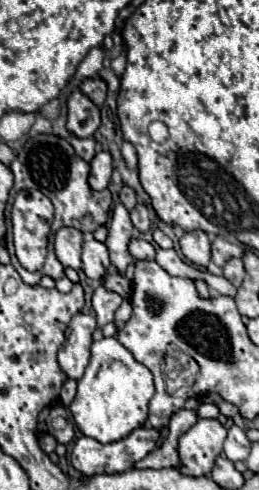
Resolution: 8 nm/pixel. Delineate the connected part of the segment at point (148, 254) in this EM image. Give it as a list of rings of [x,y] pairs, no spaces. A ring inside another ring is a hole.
[[[135,238],[135,240],[129,244],[129,252],[131,252],[137,260],[155,260],[155,248],[153,248],[147,240],[141,240],[141,238]]]

